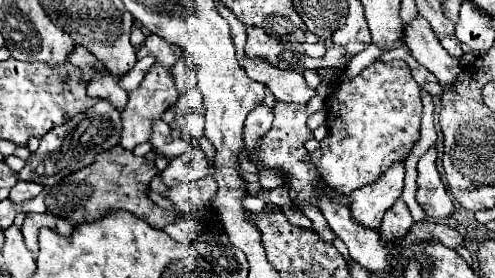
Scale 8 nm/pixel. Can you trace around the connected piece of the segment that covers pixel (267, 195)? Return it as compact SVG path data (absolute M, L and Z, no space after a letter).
M286 184L280 186L280 188L274 188L274 190L270 190L270 192L260 192L258 198L262 198L266 204L268 204L268 202L274 202L274 204L280 206L280 208L292 204L290 198L288 198L288 188L286 188Z

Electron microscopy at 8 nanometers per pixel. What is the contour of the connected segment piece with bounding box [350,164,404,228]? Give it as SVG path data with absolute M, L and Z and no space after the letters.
M394 164L382 174L382 180L358 188L350 194L350 210L356 222L366 228L380 228L384 212L402 196L404 164Z

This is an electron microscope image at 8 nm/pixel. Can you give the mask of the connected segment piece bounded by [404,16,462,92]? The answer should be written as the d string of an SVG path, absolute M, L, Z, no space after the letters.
M418 16L404 30L404 38L406 38L406 46L410 48L412 56L438 78L442 90L452 92L454 82L458 80L462 72L462 66L454 56L450 56L442 48L430 24L422 16Z

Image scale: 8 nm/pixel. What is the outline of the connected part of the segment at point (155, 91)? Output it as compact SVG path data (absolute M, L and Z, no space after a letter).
M152 64L152 68L146 72L144 80L140 82L140 86L128 94L128 104L122 110L120 146L126 148L126 150L134 150L136 144L148 142L150 140L150 132L152 132L152 122L162 118L162 114L170 106L174 106L176 100L178 100L178 88L176 88L174 74L166 72L166 68L162 68L162 64Z

